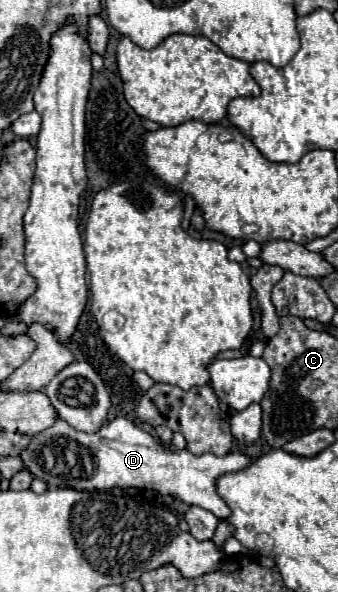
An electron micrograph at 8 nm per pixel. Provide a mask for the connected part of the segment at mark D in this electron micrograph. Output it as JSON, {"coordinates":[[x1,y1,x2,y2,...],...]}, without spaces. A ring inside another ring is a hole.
{"coordinates":[[56,416,54,424,48,430,34,434,30,438,28,446,18,454,18,458,22,460,24,468,28,472,32,472,32,476,44,480,48,484,48,488,74,488,74,490,108,490,108,488,132,488,132,486,134,488,148,488,148,490,160,492,162,496,168,496,168,494,176,496,190,506,200,506,200,508,212,512,218,520,226,520,232,512,230,512,228,504,224,502,224,498,218,494,216,480,224,474,246,470,256,460,256,458,252,458,248,454,240,454,240,452,230,452,230,454,218,458,218,456,208,454,208,452,202,456,196,456,186,448,184,450,172,450,170,446,162,444,152,434,148,434,146,430,136,426,132,420,122,418,122,416,118,416,114,420,106,420,102,424,102,428,98,432,92,432,92,434,74,430,66,420]]}

